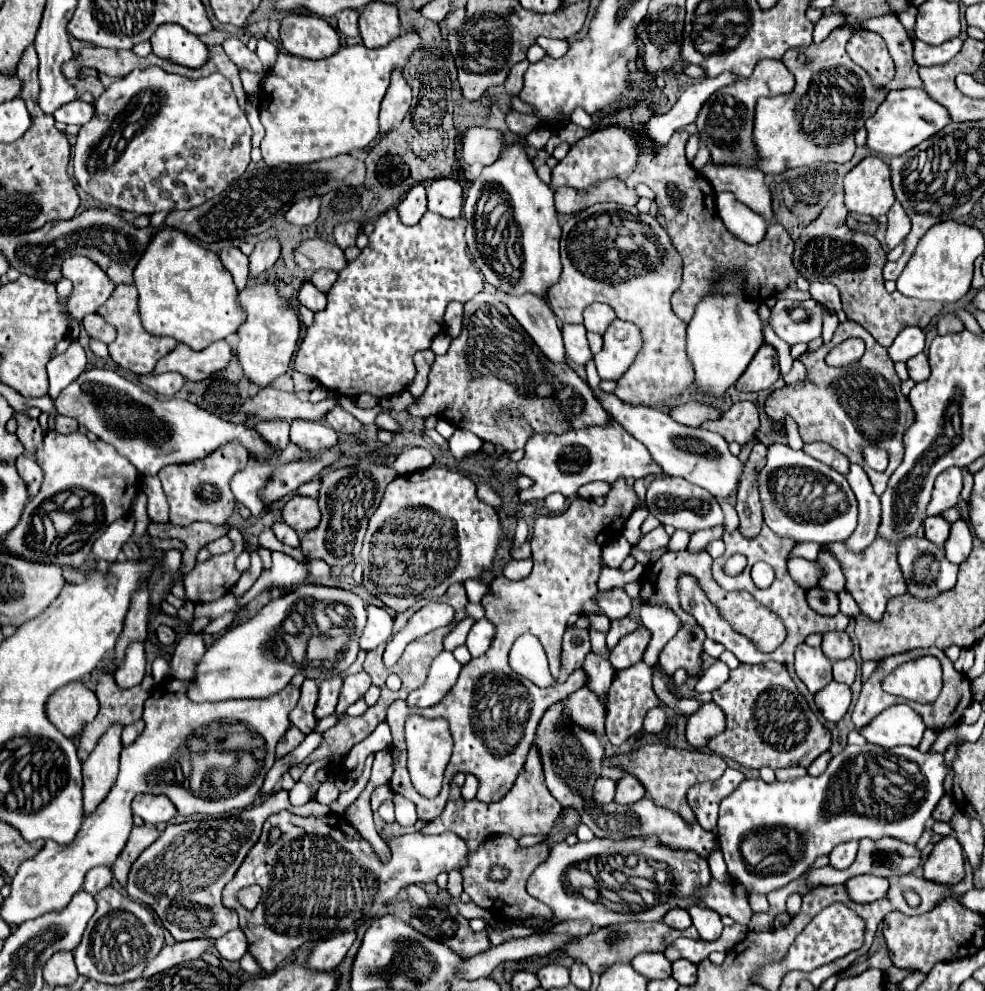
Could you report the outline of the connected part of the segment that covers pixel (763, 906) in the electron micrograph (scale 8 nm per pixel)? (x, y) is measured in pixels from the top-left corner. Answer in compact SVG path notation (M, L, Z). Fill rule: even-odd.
M750 895L750 907L754 913L762 913L762 911L766 913L770 909L770 903L764 895Z

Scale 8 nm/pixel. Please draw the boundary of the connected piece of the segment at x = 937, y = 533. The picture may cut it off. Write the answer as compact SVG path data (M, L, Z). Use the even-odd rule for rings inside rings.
M926 517L924 535L928 541L932 541L936 545L944 545L944 541L950 535L950 523L944 521L942 517Z

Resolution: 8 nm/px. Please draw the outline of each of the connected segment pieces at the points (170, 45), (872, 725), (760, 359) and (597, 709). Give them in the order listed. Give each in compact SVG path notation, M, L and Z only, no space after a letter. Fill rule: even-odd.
M162 25L150 39L152 53L184 67L200 67L208 61L206 45L180 25Z
M892 705L864 725L860 735L864 735L868 743L888 749L896 745L918 747L924 729L924 721L914 709L908 705Z
M764 343L760 351L756 351L752 363L746 367L744 375L740 375L740 383L736 383L738 391L764 391L772 387L772 383L780 377L778 353L772 345Z
M586 687L574 691L572 695L568 695L564 701L564 715L578 725L580 729L592 731L598 737L604 737L604 717L606 711L600 703L600 699L596 699L596 695L592 695L592 691L588 691Z

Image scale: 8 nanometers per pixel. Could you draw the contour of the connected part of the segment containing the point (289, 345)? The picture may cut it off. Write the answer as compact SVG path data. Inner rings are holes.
M256 283L238 293L238 305L246 313L246 321L238 329L238 359L244 375L258 387L270 385L276 377L288 373L296 343L300 337L300 319L290 303L276 295L276 289L266 283Z

